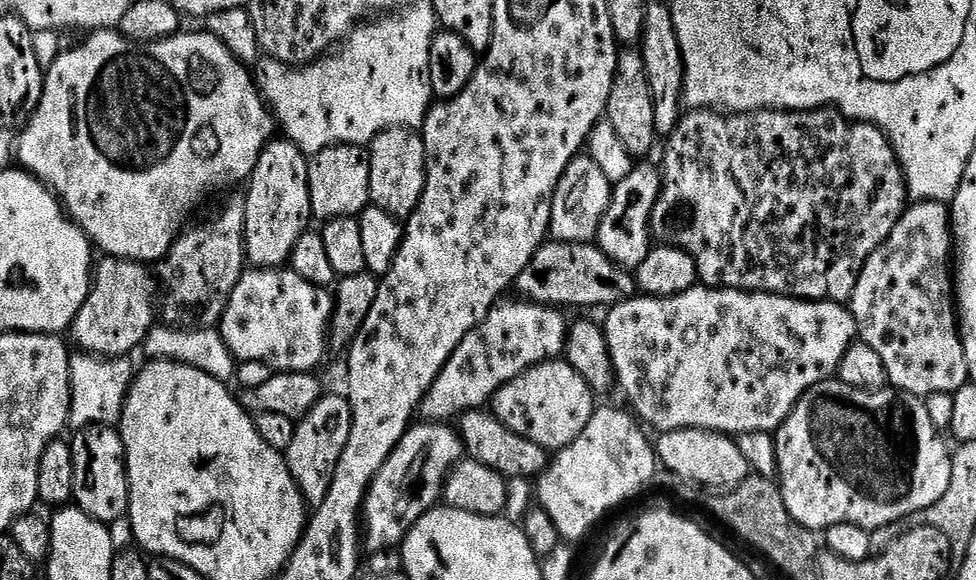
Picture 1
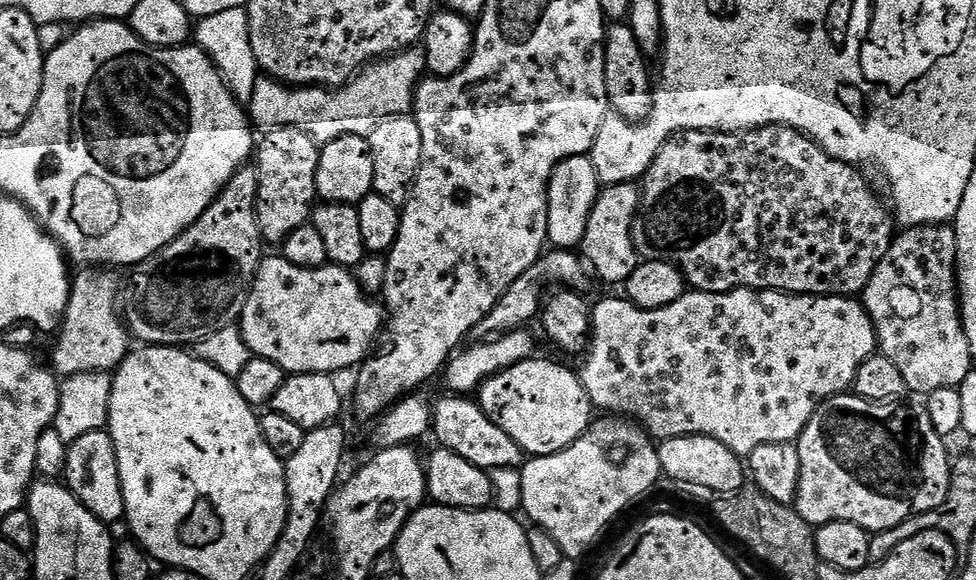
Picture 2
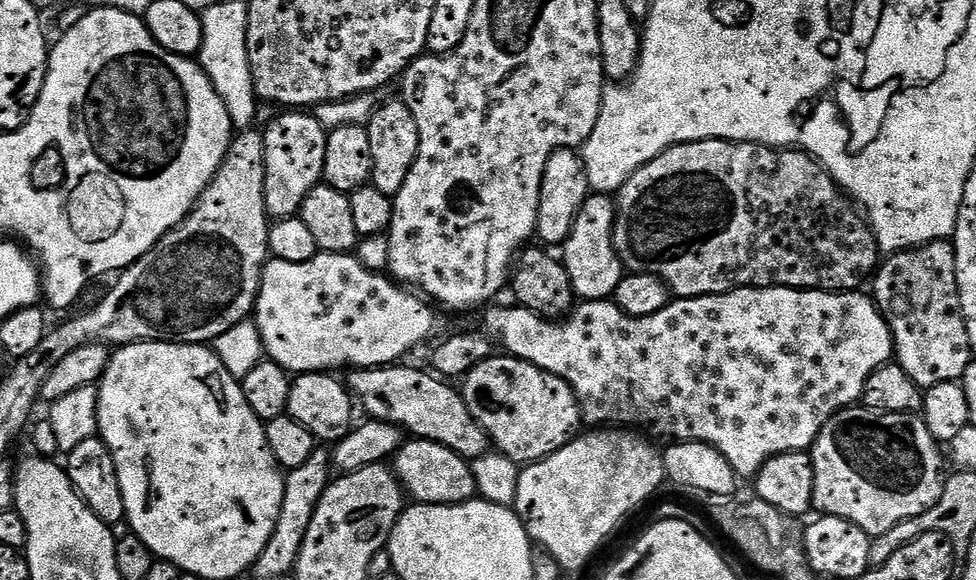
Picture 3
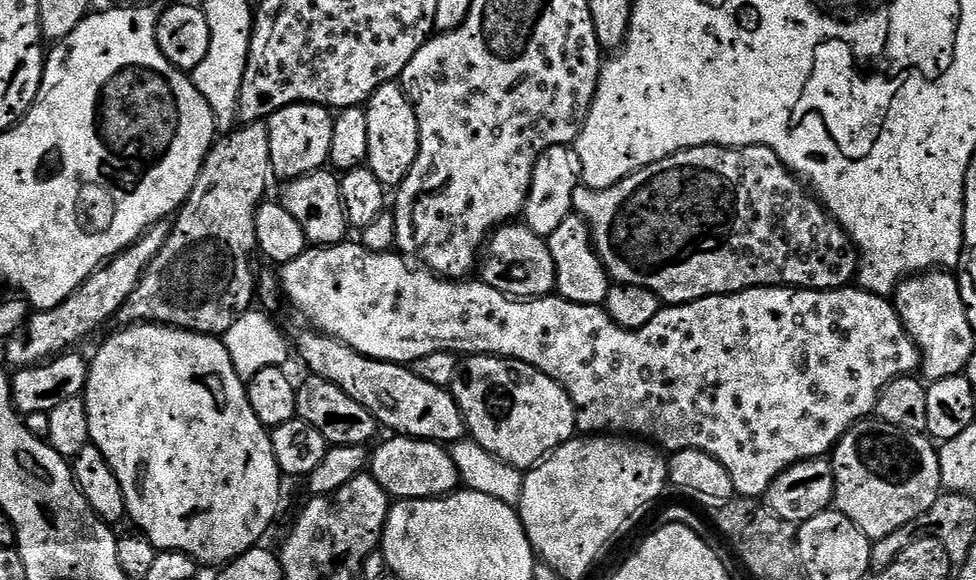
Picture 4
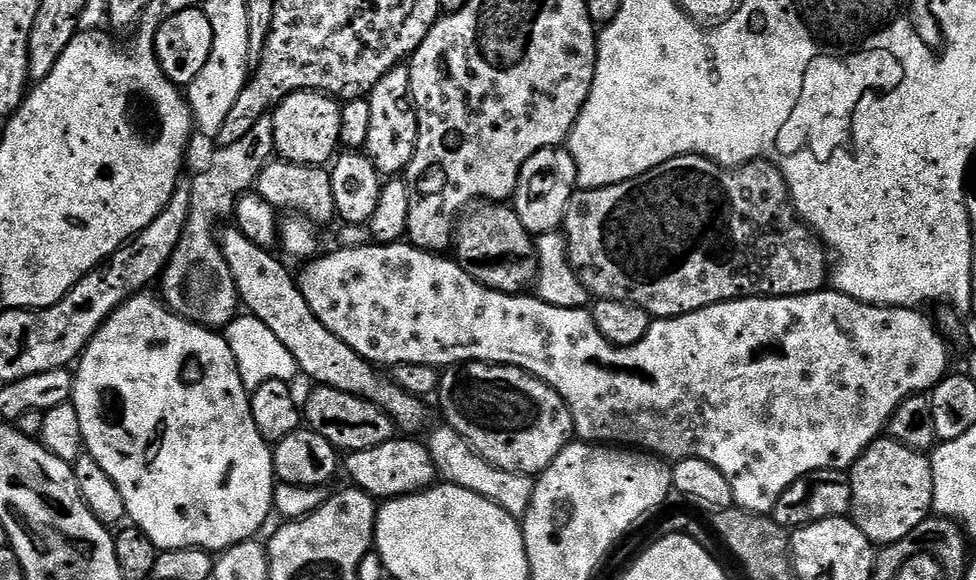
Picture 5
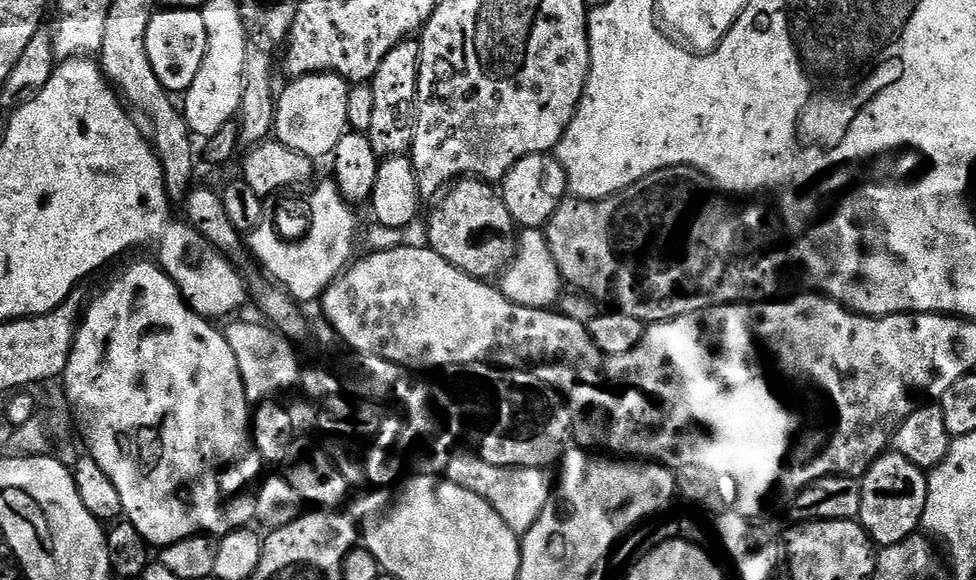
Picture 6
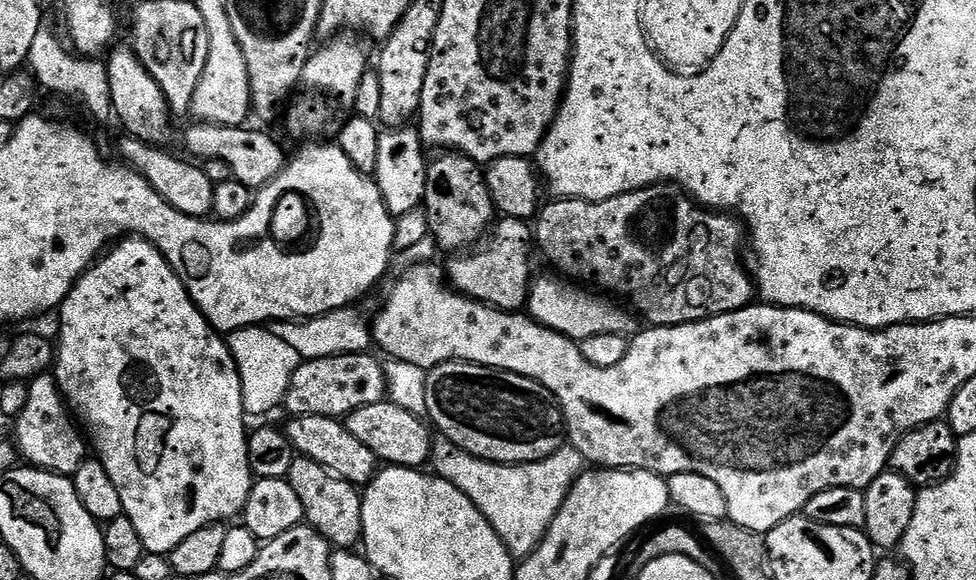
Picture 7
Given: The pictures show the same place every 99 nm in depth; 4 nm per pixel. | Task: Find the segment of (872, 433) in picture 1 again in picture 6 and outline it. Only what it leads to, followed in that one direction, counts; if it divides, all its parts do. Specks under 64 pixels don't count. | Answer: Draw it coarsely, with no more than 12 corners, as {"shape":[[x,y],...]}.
{"shape":[[891,450],[860,480],[873,545],[921,527],[928,477]]}

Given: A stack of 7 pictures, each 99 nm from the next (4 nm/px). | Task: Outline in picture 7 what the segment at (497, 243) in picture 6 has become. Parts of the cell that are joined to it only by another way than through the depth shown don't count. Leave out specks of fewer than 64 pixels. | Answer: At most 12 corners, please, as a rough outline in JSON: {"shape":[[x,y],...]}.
{"shape":[[429,163],[423,207],[441,253],[471,249],[494,205],[481,165]]}

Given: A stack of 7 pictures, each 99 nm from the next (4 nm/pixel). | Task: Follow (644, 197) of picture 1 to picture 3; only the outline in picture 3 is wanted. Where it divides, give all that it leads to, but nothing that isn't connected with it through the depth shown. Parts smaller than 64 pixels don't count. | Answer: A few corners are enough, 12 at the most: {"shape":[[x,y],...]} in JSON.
{"shape":[[589,195],[562,245],[581,301],[615,297],[626,269],[616,205]]}

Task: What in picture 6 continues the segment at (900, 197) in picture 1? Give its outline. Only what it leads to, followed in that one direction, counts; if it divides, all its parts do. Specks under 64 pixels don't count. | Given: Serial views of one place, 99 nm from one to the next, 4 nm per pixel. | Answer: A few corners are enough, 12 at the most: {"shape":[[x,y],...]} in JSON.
{"shape":[[696,168],[543,229],[569,289],[645,326],[771,301],[781,229]]}

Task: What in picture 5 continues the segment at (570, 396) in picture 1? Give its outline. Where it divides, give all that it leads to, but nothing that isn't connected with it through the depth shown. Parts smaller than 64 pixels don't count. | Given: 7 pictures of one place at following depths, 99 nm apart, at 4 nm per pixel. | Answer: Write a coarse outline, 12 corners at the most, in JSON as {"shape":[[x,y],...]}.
{"shape":[[521,368],[440,372],[440,408],[483,460],[535,478],[572,411]]}

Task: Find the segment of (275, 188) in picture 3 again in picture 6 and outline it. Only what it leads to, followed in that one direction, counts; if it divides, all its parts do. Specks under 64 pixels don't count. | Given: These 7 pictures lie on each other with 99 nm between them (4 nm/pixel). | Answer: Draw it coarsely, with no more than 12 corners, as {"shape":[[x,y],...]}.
{"shape":[[297,76],[276,96],[275,139],[313,162],[349,131],[350,85]]}

